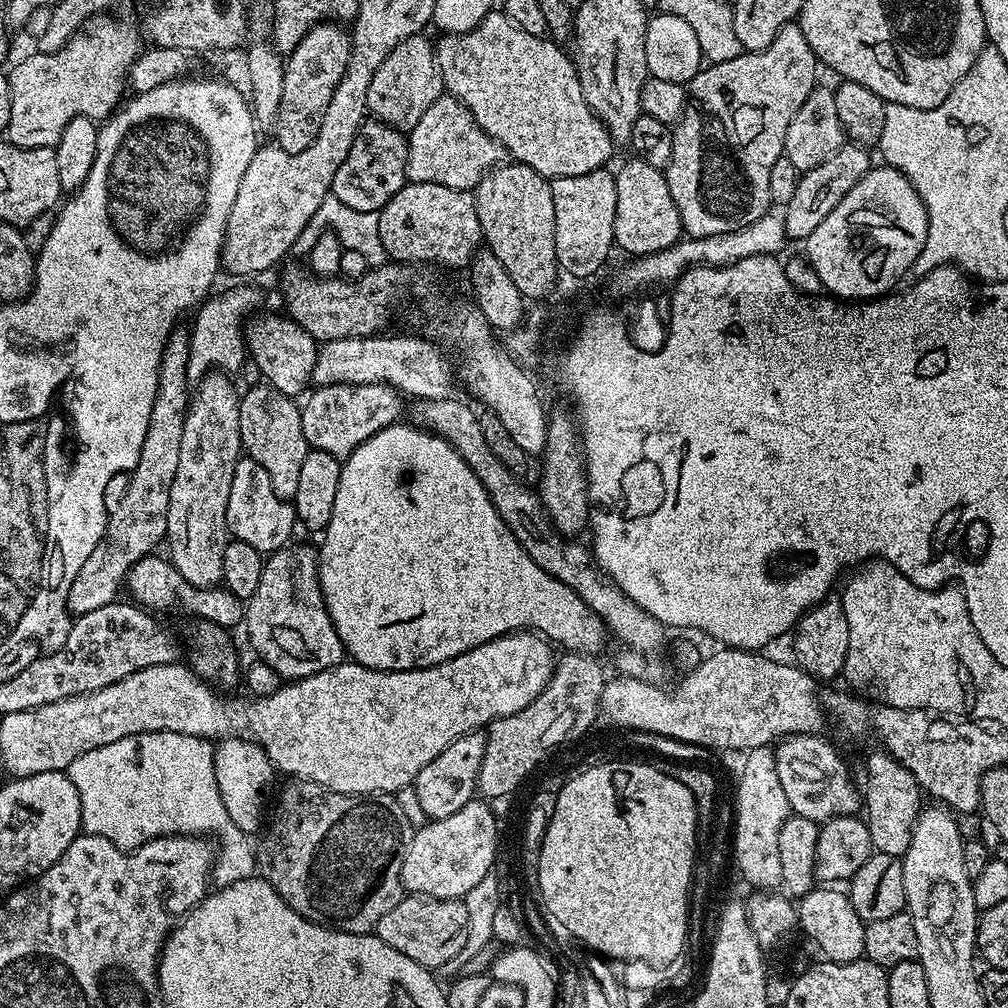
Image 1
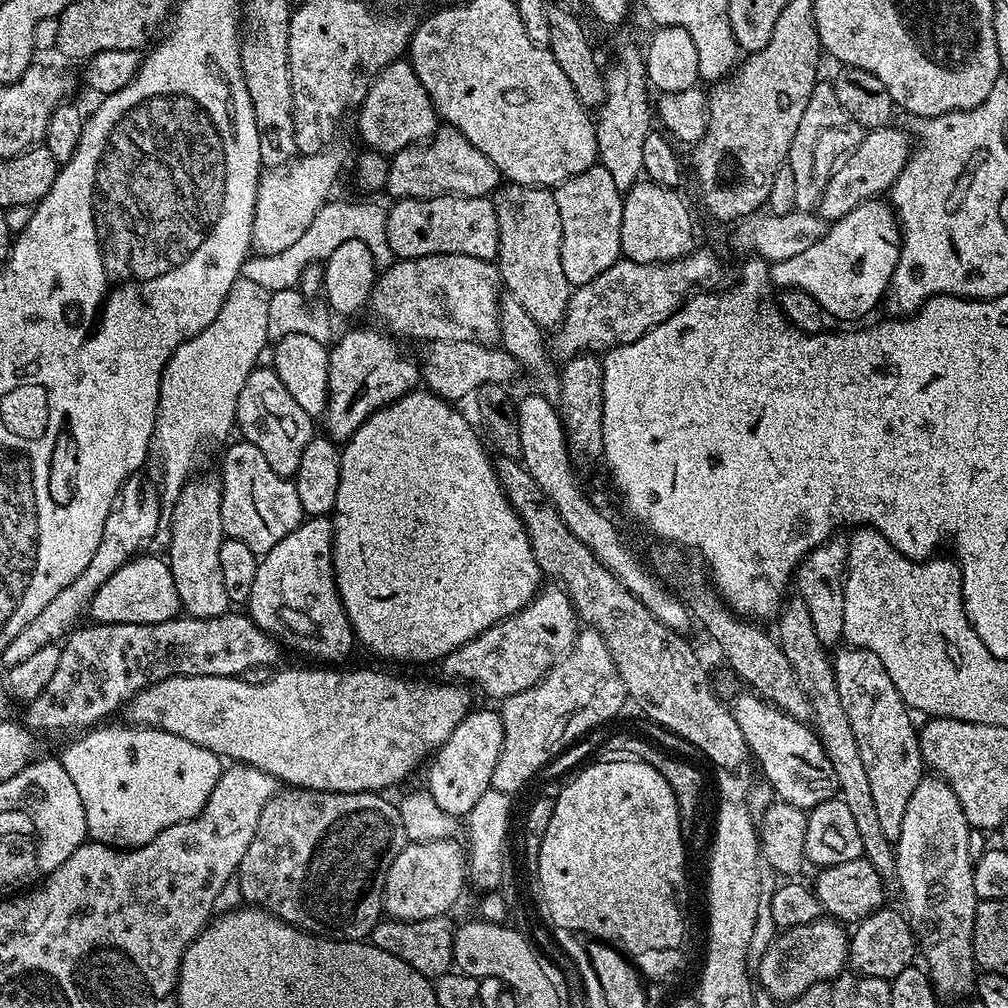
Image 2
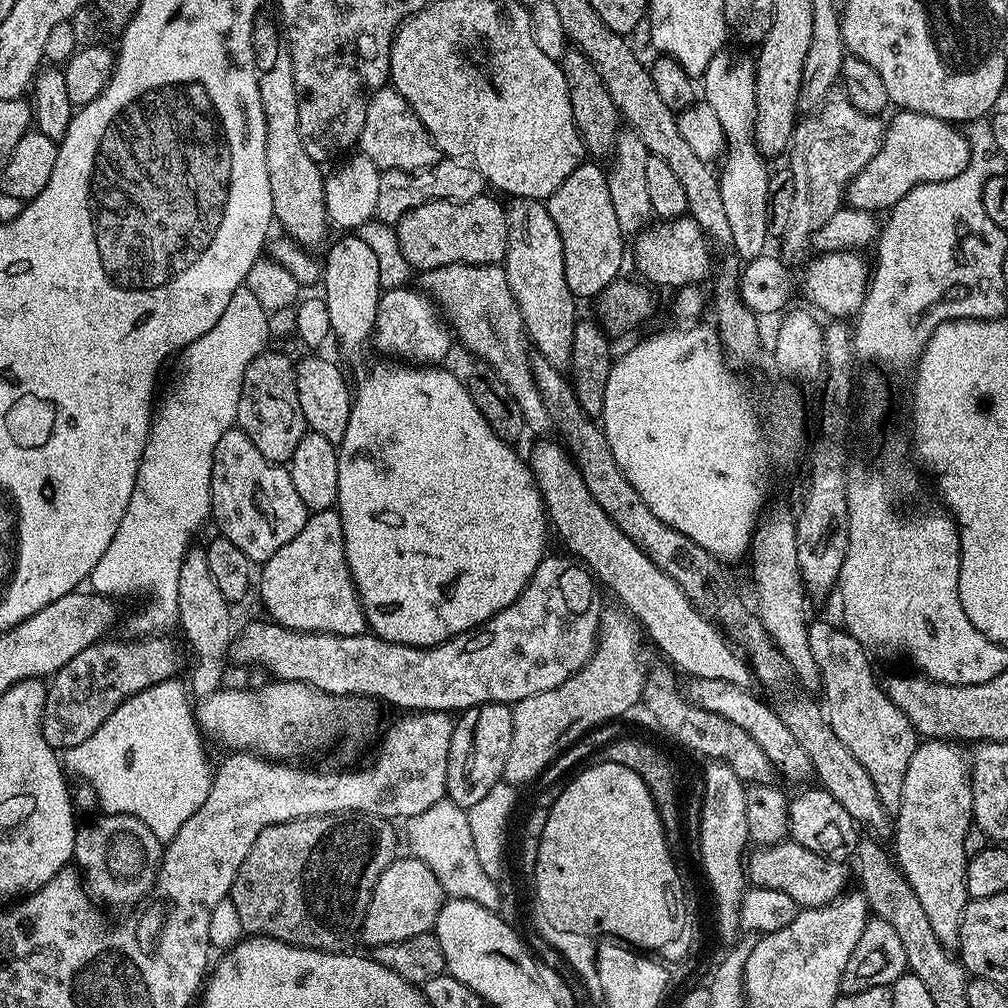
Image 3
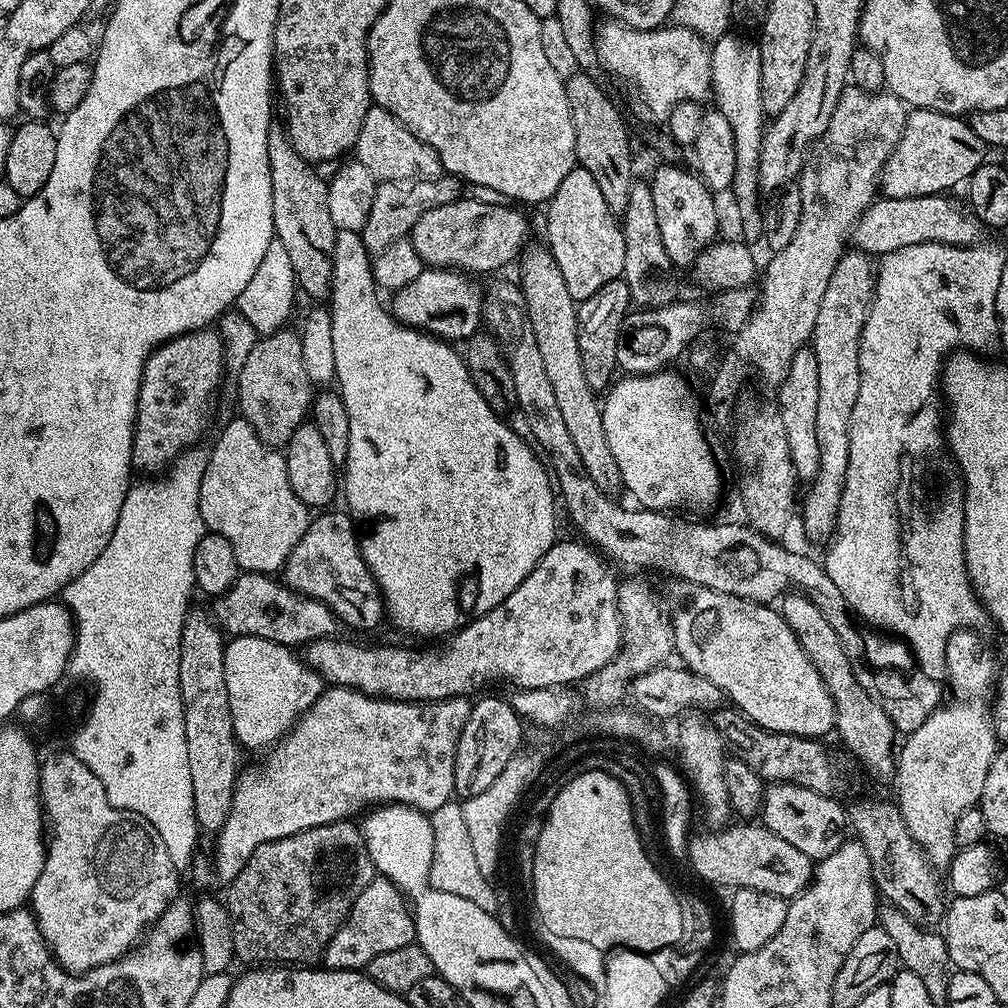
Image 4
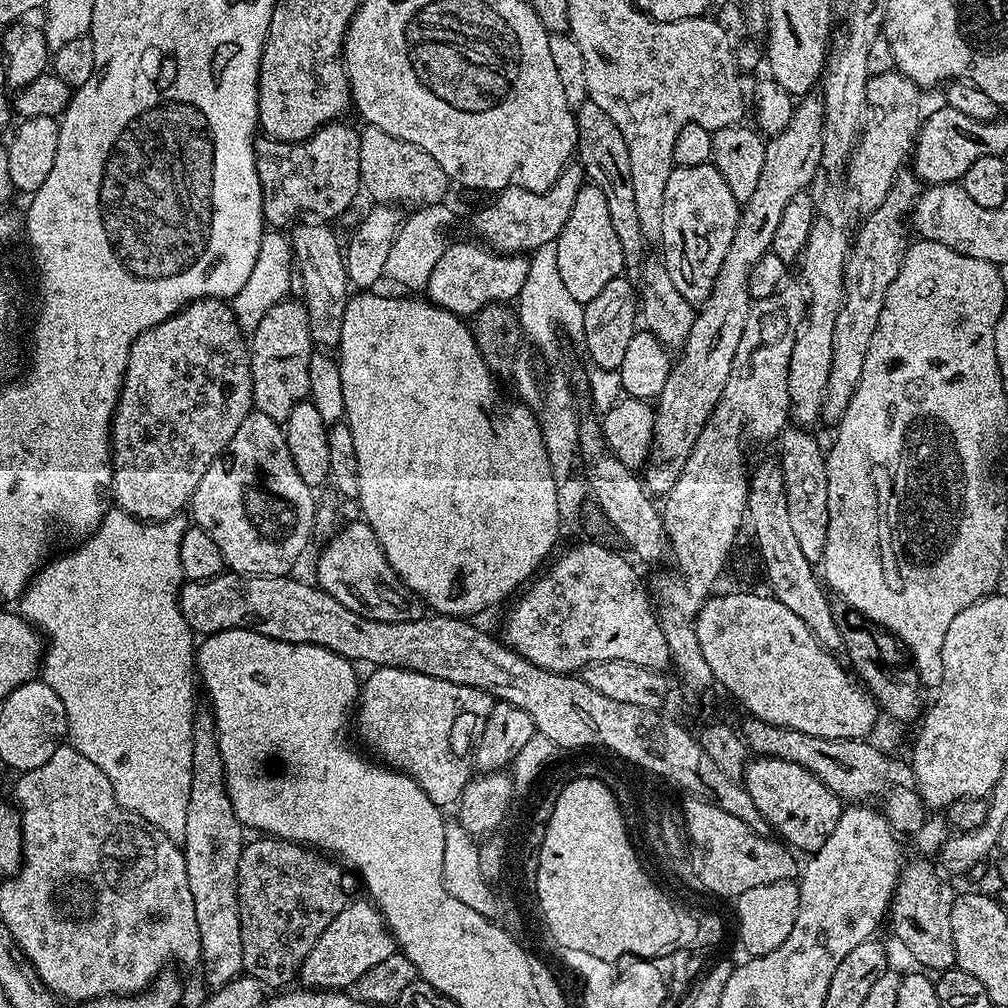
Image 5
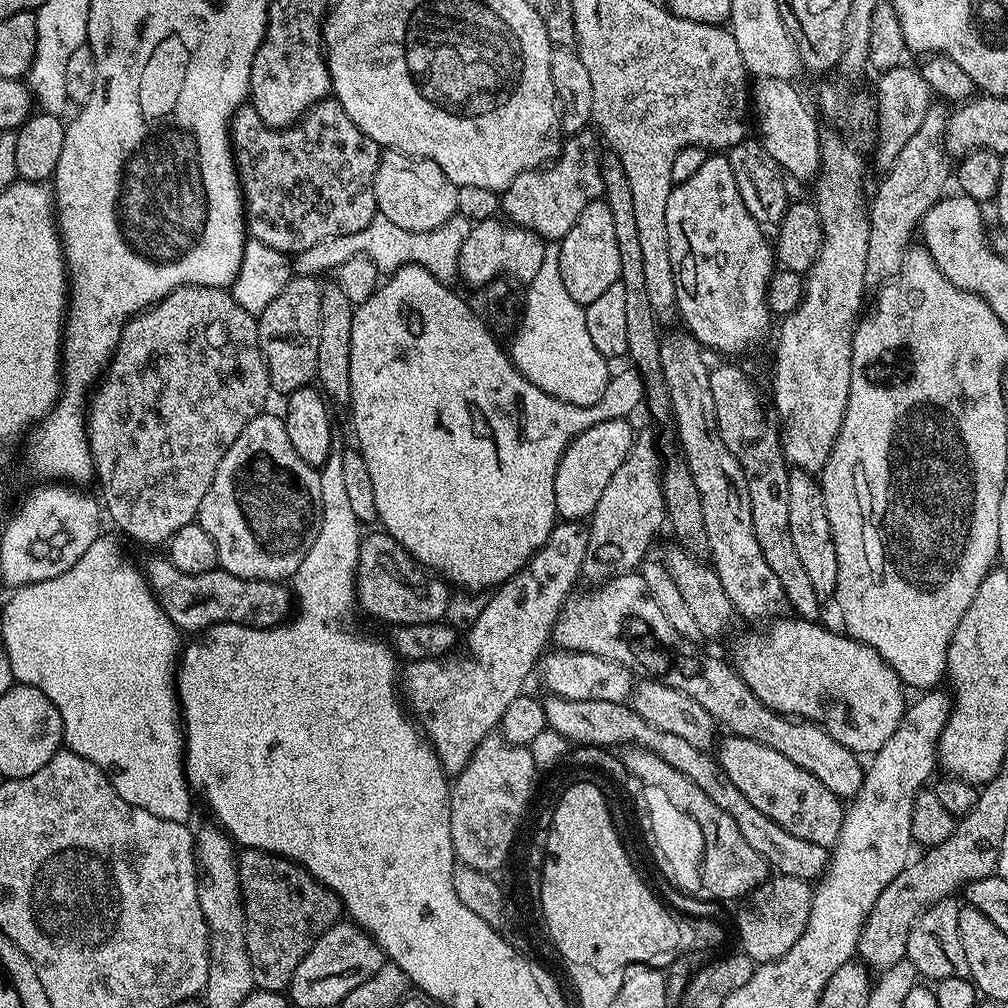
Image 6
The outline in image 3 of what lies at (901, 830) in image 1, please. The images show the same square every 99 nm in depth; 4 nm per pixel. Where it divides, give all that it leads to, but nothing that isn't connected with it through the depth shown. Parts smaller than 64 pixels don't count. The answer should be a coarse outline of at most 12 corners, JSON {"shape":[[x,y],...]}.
{"shape":[[813,619],[824,715],[900,809],[918,737],[864,645]]}

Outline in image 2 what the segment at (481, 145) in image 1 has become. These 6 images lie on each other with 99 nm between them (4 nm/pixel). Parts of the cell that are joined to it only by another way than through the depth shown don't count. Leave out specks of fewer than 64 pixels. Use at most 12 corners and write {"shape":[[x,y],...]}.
{"shape":[[456,128],[388,162],[393,201],[491,197],[500,171]]}

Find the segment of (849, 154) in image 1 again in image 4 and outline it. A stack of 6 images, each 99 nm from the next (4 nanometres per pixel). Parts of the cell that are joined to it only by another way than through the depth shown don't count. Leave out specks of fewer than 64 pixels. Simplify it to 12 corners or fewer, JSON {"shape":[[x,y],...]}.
{"shape":[[909,111],[883,198],[963,185],[985,163],[967,119]]}

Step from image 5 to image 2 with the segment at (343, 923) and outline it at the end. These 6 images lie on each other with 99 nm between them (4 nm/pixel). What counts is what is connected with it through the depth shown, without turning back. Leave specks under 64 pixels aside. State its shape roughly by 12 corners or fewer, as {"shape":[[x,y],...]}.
{"shape":[[455,839],[407,843],[384,883],[393,920],[448,916],[466,884]]}

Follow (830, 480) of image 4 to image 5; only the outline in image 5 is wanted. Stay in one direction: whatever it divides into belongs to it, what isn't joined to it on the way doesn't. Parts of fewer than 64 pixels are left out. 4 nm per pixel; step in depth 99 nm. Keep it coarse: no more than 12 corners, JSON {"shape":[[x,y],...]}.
{"shape":[[901,170],[863,217],[844,263],[844,301],[820,411],[839,425],[854,398],[906,221],[922,191]]}

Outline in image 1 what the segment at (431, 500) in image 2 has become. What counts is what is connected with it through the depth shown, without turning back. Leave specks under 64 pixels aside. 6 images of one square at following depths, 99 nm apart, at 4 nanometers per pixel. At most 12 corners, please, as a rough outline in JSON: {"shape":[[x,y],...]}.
{"shape":[[411,422],[341,463],[318,548],[345,653],[429,668],[608,629]]}

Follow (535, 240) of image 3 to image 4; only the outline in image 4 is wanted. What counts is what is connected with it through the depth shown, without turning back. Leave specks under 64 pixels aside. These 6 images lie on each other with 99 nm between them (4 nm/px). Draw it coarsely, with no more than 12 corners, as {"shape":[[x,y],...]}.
{"shape":[[544,246],[525,247],[524,293],[586,474],[616,494],[604,409],[578,351],[577,301]]}

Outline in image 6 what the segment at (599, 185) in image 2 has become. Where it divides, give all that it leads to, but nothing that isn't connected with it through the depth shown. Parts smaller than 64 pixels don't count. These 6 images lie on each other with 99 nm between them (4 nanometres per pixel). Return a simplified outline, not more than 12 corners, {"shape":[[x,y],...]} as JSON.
{"shape":[[601,198],[559,245],[562,286],[587,306],[619,281],[614,214]]}

